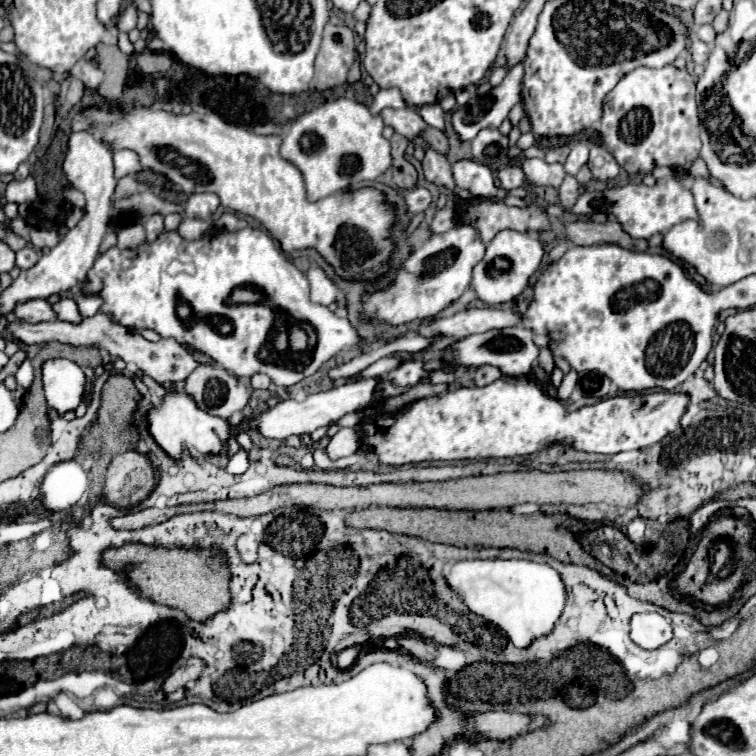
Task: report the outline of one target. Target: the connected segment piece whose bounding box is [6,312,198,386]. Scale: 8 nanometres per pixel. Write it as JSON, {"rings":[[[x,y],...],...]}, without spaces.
{"rings":[[[100,312],[76,326],[68,322],[60,322],[60,320],[48,320],[44,324],[28,324],[26,320],[14,320],[6,326],[6,332],[22,344],[44,344],[44,342],[56,340],[56,342],[64,342],[72,346],[90,346],[90,344],[102,346],[110,352],[112,358],[122,358],[124,362],[136,364],[144,374],[148,374],[162,386],[184,382],[198,368],[198,362],[194,360],[194,356],[184,346],[180,346],[176,340],[148,342],[138,332],[120,326],[118,322],[112,322],[110,316],[100,314]]]}

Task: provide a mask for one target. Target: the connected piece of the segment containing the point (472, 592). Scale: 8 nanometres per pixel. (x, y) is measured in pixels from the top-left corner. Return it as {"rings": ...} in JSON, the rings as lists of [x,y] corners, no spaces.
{"rings":[[[458,560],[444,570],[444,580],[470,612],[504,630],[518,648],[528,648],[534,640],[548,636],[566,604],[562,576],[552,566],[532,560]]]}

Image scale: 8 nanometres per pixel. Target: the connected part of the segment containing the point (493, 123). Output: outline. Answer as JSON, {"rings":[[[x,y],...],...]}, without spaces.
{"rings":[[[522,64],[508,70],[498,88],[484,96],[476,96],[474,104],[460,106],[452,112],[454,132],[462,142],[470,142],[484,128],[498,128],[514,104],[520,102],[522,90]]]}

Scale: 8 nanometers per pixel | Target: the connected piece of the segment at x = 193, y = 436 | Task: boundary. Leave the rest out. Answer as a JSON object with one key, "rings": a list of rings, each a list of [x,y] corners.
{"rings":[[[182,390],[176,394],[166,394],[162,400],[162,406],[154,408],[148,414],[148,422],[150,422],[150,434],[154,436],[158,446],[172,458],[180,458],[184,446],[192,446],[202,454],[220,454],[222,440],[232,438],[232,434],[228,432],[228,420],[210,416],[204,410],[196,408],[194,400]]]}

